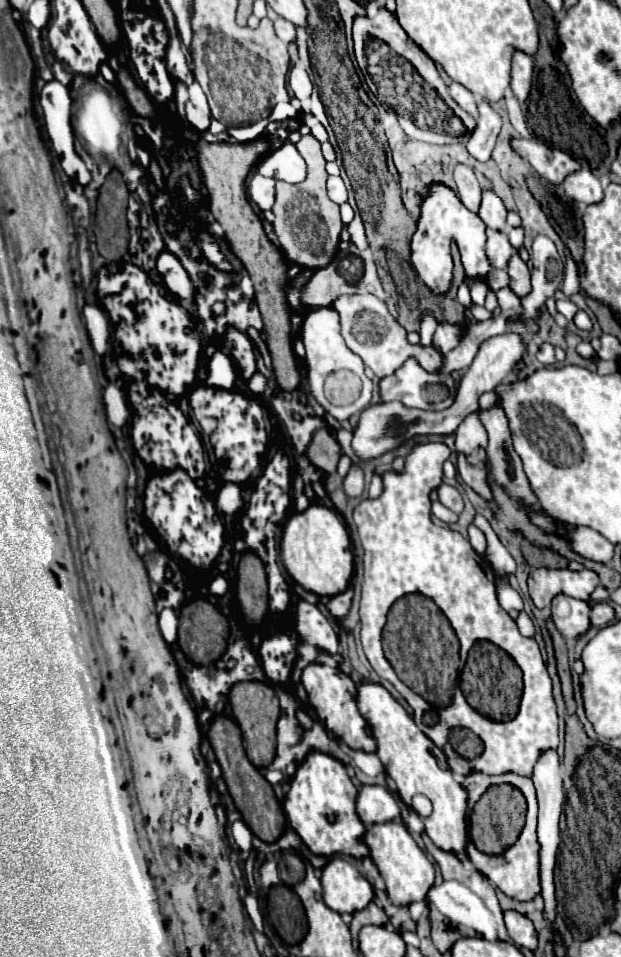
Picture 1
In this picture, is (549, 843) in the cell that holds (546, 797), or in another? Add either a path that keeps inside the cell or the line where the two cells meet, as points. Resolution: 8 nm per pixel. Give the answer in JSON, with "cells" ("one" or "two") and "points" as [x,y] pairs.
{"cells":"one","points":[[548,820]]}

